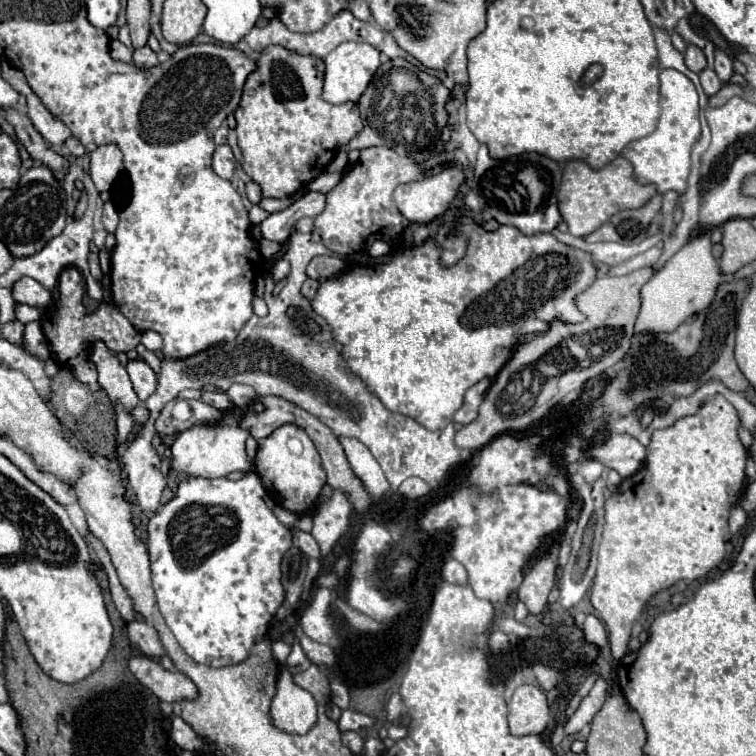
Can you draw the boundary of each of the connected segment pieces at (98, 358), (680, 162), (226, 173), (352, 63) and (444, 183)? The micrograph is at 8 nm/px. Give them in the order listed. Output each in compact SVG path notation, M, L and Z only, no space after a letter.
M98 341L90 351L92 361L98 367L98 383L108 393L108 397L114 403L116 409L116 421L118 421L118 441L124 441L132 431L132 417L130 411L140 403L138 395L132 389L130 377L126 373L126 367L120 365L118 357Z
M662 69L660 71L660 121L644 139L638 139L622 151L622 155L634 167L634 179L640 185L656 185L658 193L664 195L666 191L684 193L686 181L690 175L690 151L692 145L700 139L700 105L698 105L698 91L694 83L676 69Z
M220 145L220 147L216 147L212 167L214 167L214 171L216 171L218 177L222 177L222 179L232 179L236 161L234 161L234 153L232 153L230 145Z
M346 41L338 45L326 59L326 79L324 79L324 91L322 99L330 103L342 103L342 101L358 101L362 93L366 91L368 83L372 81L376 69L380 67L380 51L372 47L370 43L356 43Z
M458 167L444 169L436 175L424 177L422 181L402 183L394 191L394 201L398 211L418 225L428 225L436 217L450 209L464 181L464 173Z

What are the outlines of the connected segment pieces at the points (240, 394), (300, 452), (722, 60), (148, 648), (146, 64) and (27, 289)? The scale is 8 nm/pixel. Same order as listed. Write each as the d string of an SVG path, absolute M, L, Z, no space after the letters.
M232 385L228 389L228 397L234 405L228 413L224 413L216 425L194 425L186 431L182 431L174 445L172 445L172 469L192 475L192 477L226 477L232 471L242 471L242 473L250 473L252 467L252 459L248 459L246 455L246 439L250 437L248 429L240 427L240 419L244 411L254 411L260 413L264 409L264 405L260 403L260 395L248 387L248 385Z
M282 425L282 429L276 429L270 437L258 441L256 473L264 481L270 497L282 509L288 509L296 515L302 515L304 511L310 511L310 507L314 507L326 483L326 471L322 469L314 443L296 425Z
M716 49L716 63L714 63L714 69L716 69L716 73L718 73L718 77L720 77L722 83L730 81L730 77L734 75L732 59L730 59L724 51L720 51L720 49Z
M130 621L128 623L128 637L130 637L130 643L134 647L138 647L144 655L148 657L162 657L164 655L164 647L158 639L158 633L156 629L146 623L146 621Z
M144 45L144 47L138 47L134 51L134 65L138 69L150 69L150 67L158 65L158 57L156 57L156 53L148 45Z
M22 277L12 285L12 297L16 303L28 303L32 307L44 309L44 307L48 307L52 293L48 289L44 289L36 279Z

